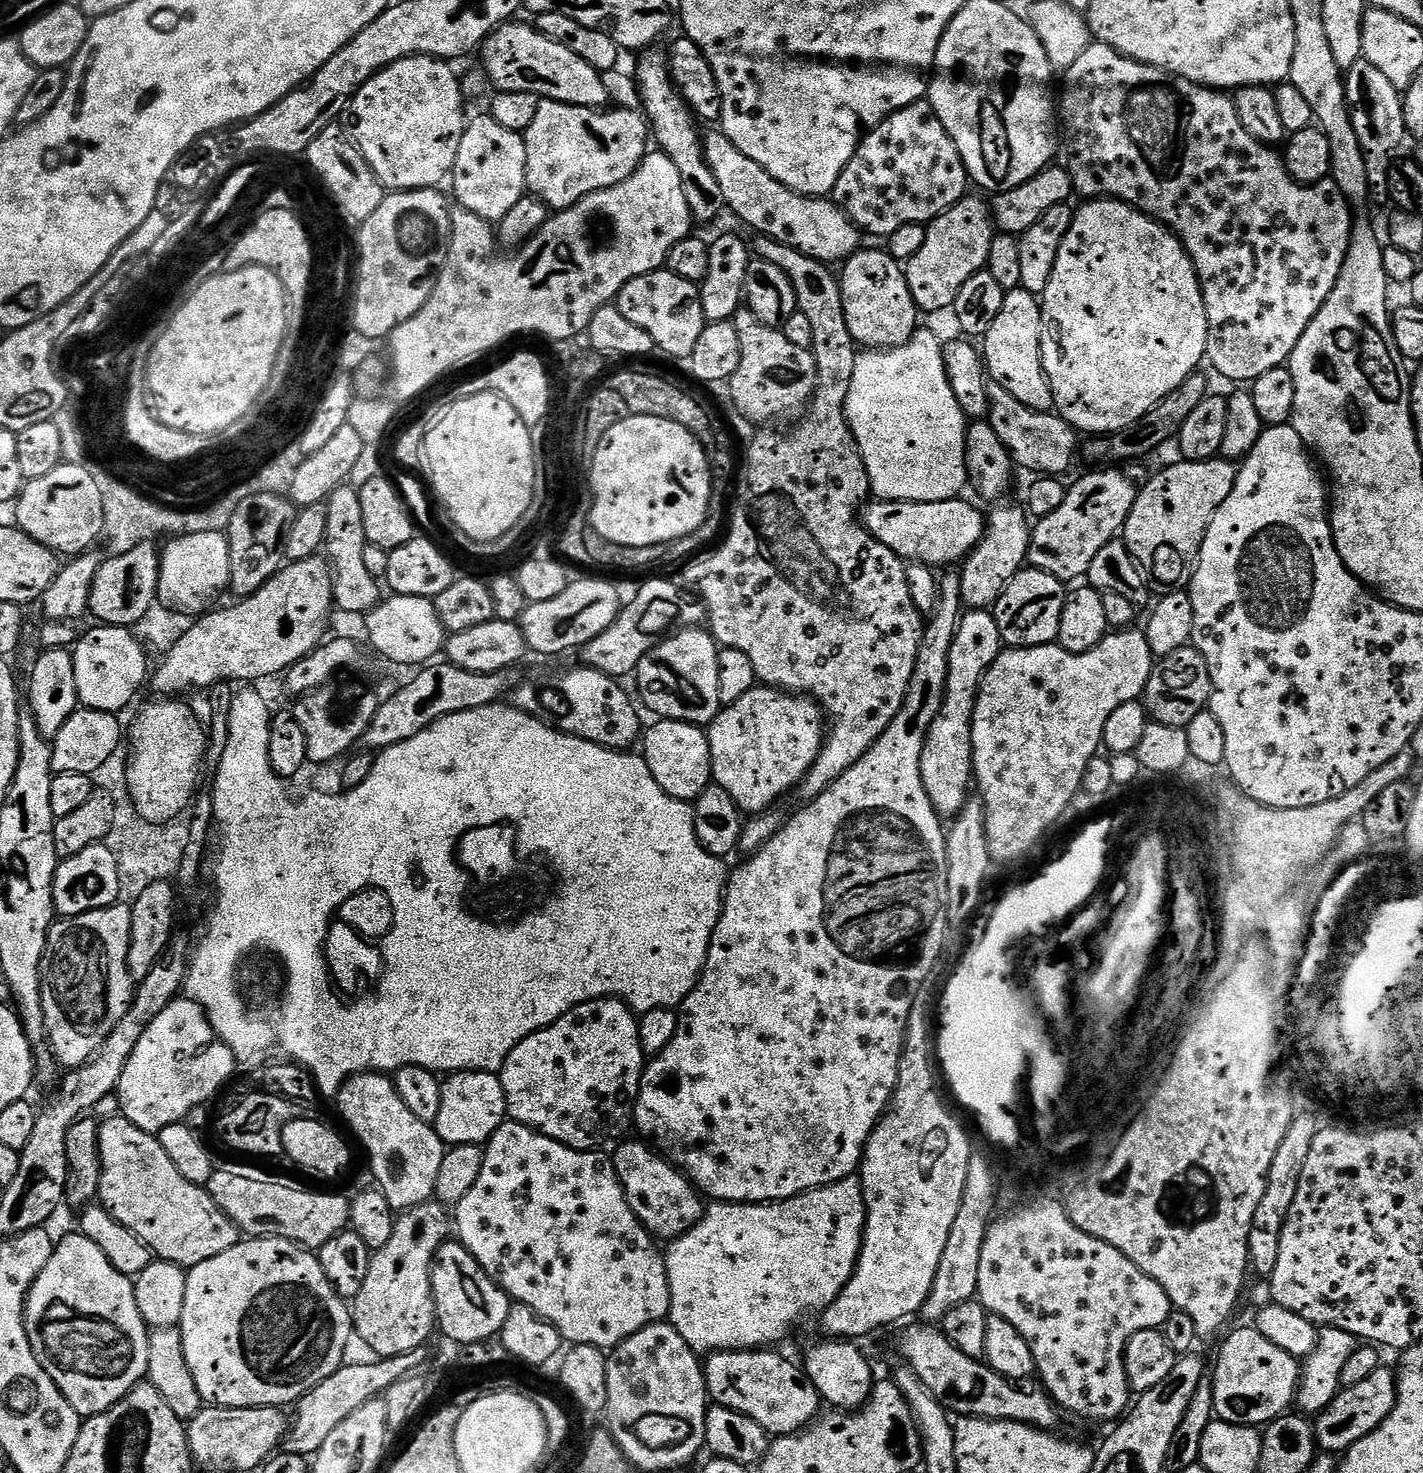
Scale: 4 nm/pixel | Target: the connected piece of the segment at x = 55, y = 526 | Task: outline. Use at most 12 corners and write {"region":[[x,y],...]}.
{"region":[[83,463],[27,481],[18,527],[68,558],[102,536],[103,492]]}

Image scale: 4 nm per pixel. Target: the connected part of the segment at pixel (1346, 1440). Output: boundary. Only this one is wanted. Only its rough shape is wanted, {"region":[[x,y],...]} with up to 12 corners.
{"region":[[1396,1372],[1341,1388],[1314,1420],[1321,1453],[1343,1454],[1386,1422]]}

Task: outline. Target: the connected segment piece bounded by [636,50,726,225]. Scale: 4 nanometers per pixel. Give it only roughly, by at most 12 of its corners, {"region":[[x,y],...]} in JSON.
{"region":[[663,51],[636,64],[655,147],[678,166],[697,225],[725,211],[698,121]]}

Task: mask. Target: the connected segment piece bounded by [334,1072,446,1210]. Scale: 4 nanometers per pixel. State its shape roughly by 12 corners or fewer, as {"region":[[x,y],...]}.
{"region":[[387,1075],[334,1097],[393,1210],[435,1197],[446,1145]]}

